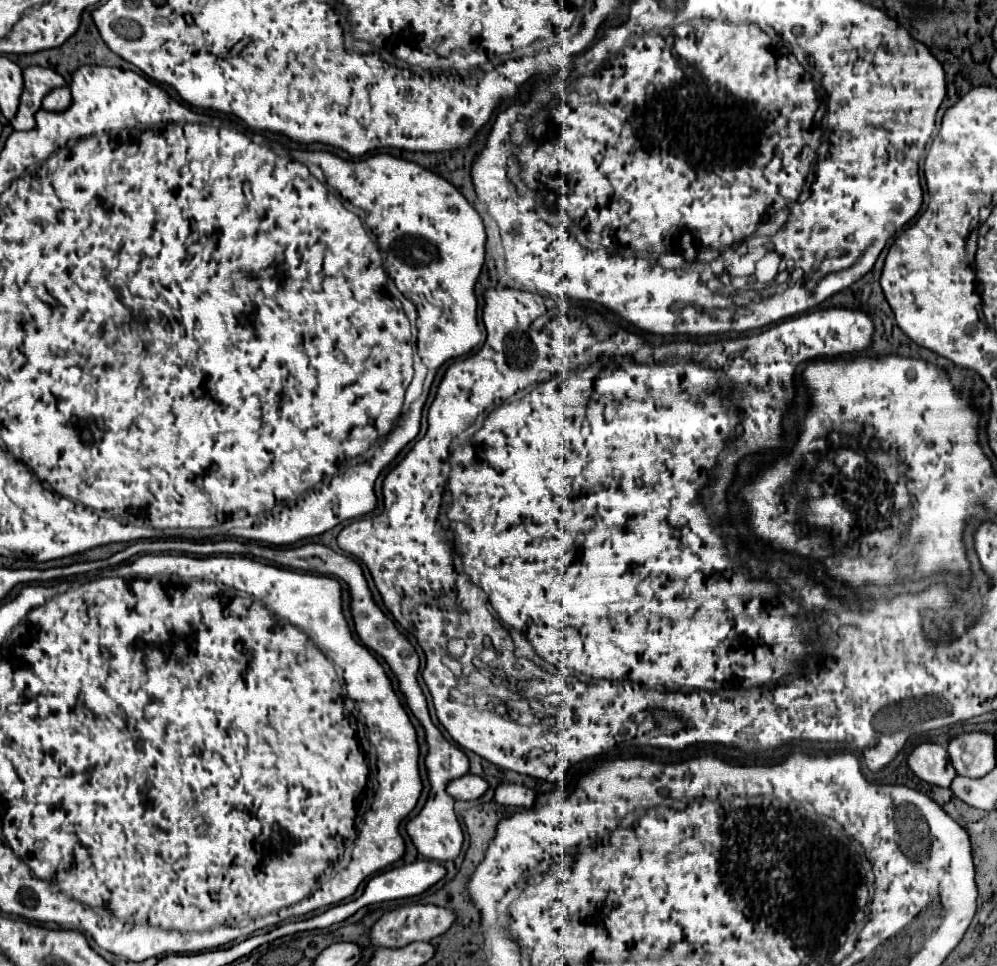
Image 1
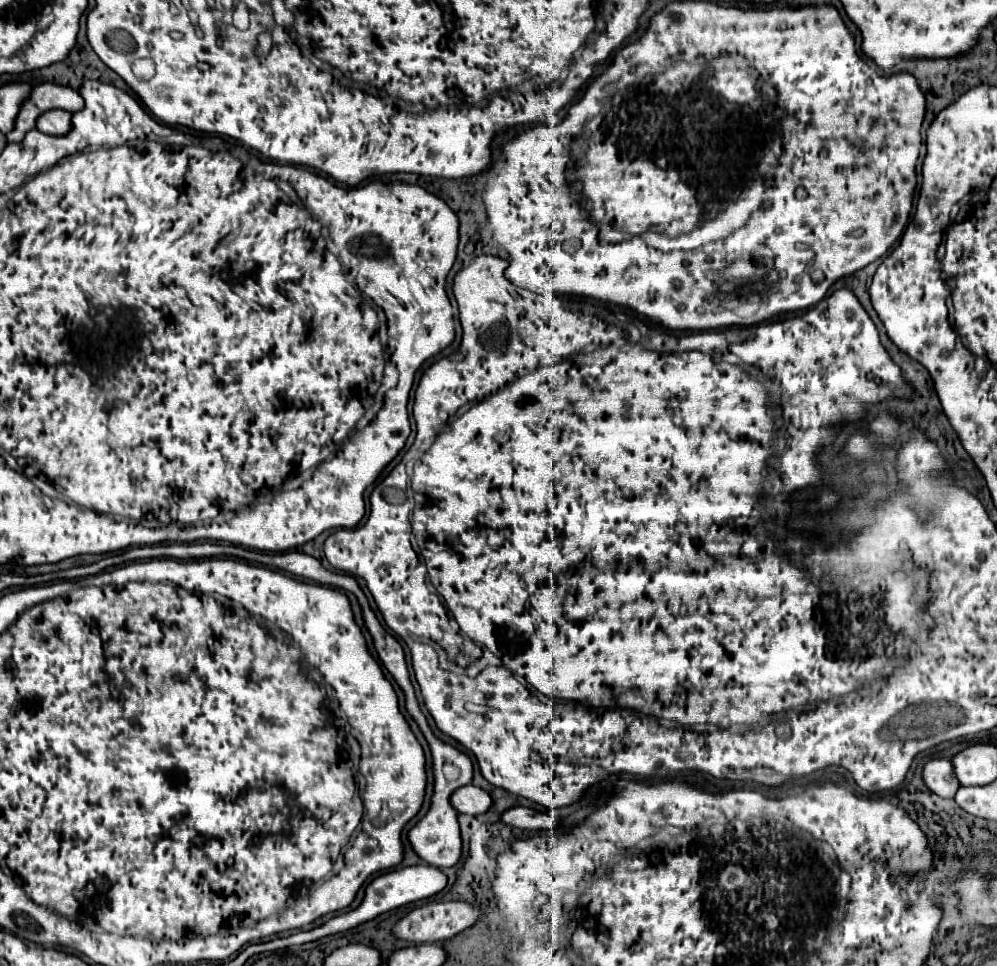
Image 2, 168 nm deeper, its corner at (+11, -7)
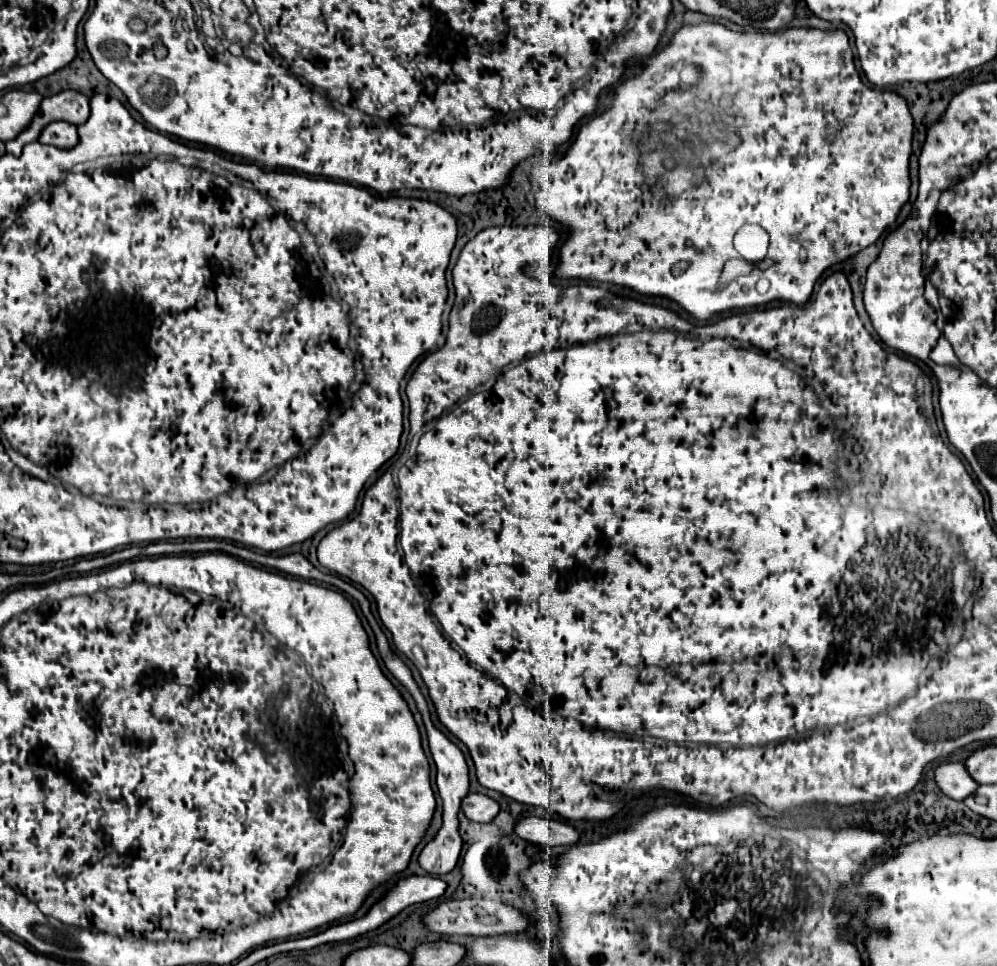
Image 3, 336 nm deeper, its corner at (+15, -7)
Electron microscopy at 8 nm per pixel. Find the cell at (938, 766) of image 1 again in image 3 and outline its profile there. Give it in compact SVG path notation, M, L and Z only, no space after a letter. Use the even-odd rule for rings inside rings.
M944 763L936 769L936 783L944 795L964 801L978 789L978 783L968 775L964 763Z

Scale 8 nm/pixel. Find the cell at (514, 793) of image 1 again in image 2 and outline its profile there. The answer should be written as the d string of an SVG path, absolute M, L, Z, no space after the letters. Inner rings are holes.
M510 807L502 813L502 821L506 825L512 825L516 829L528 829L528 831L538 831L538 829L556 829L558 821L546 813L528 809L528 807Z

